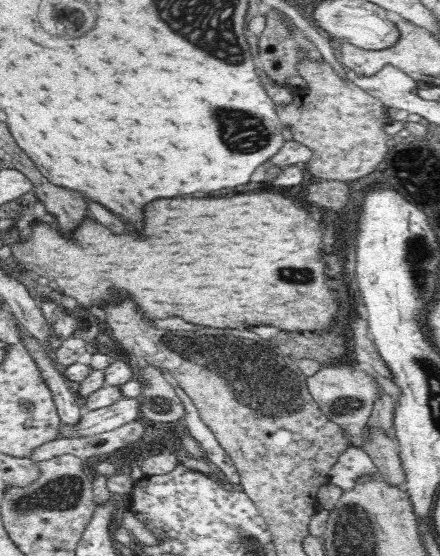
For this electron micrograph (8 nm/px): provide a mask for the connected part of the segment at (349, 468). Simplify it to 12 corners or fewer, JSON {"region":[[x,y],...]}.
{"region":[[350,446],[328,475],[331,484],[349,490],[359,476],[377,474],[373,459]]}

